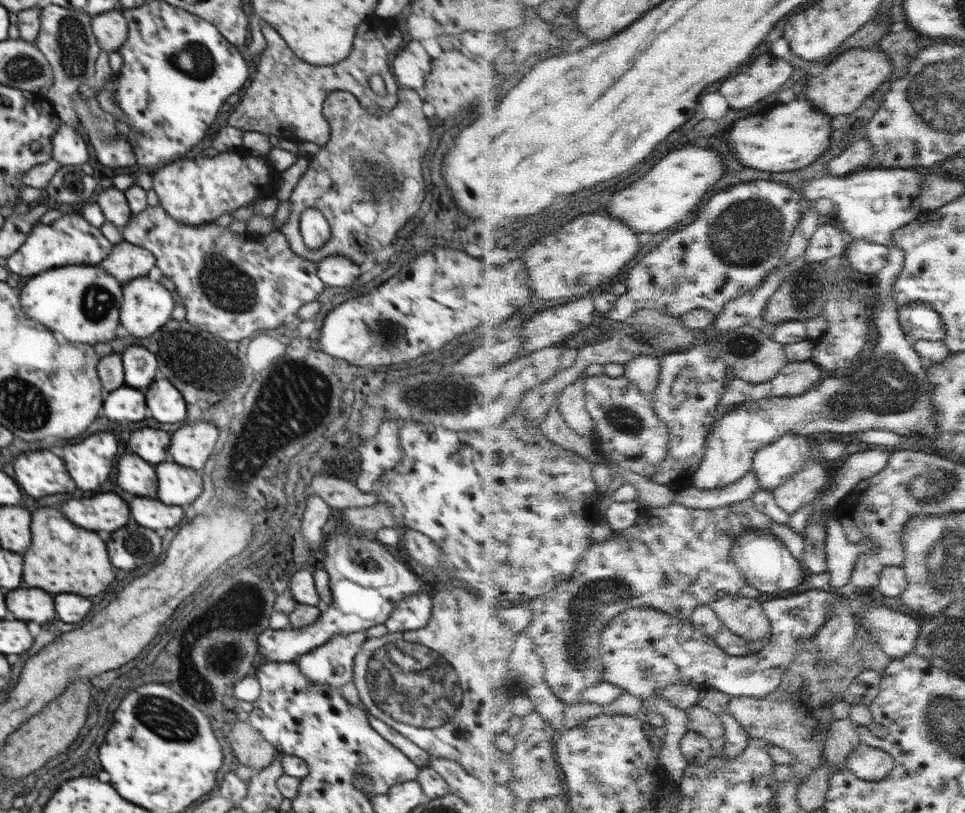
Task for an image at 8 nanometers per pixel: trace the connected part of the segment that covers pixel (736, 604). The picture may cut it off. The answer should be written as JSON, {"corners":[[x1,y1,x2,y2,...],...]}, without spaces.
{"corners":[[736,594,722,597,711,606,726,627,750,643,761,638,766,638,770,643,772,621,766,612,764,600,765,597,748,598]]}

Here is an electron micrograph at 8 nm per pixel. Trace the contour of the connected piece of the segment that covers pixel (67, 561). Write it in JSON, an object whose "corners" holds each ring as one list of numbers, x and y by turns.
{"corners":[[40,508,32,514,32,544,28,552,24,554,24,578,22,580,30,588,42,588,52,594,70,592,70,594,82,594,82,596,96,596,114,580,114,570,106,554,106,544,98,534,78,528,68,518,64,518,62,512,58,512,56,508]]}

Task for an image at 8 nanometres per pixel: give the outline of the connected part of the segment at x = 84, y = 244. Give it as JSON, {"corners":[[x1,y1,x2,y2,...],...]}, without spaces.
{"corners":[[81,213,64,214,62,218,58,218,48,225,41,221,34,225,22,246,7,258,6,266,14,274,29,279,51,268,74,264,98,265,110,254,112,249,113,244,102,235,100,228,90,225]]}

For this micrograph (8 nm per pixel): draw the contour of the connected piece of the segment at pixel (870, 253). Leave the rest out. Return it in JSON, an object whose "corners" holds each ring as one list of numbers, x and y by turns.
{"corners":[[855,240,851,242,845,259,852,269,864,274,880,275,881,270,888,266,890,255,892,246]]}

